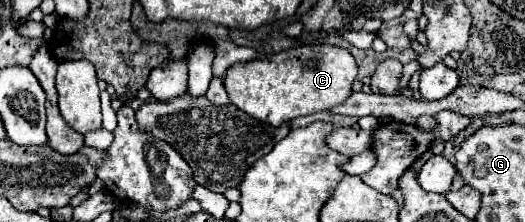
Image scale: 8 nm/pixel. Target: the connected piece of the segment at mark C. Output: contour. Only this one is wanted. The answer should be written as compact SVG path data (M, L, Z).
M315 42L245 64L233 64L223 82L229 100L239 110L271 126L281 126L293 118L329 112L333 106L343 104L351 96L351 84L355 78L357 62L347 48Z

